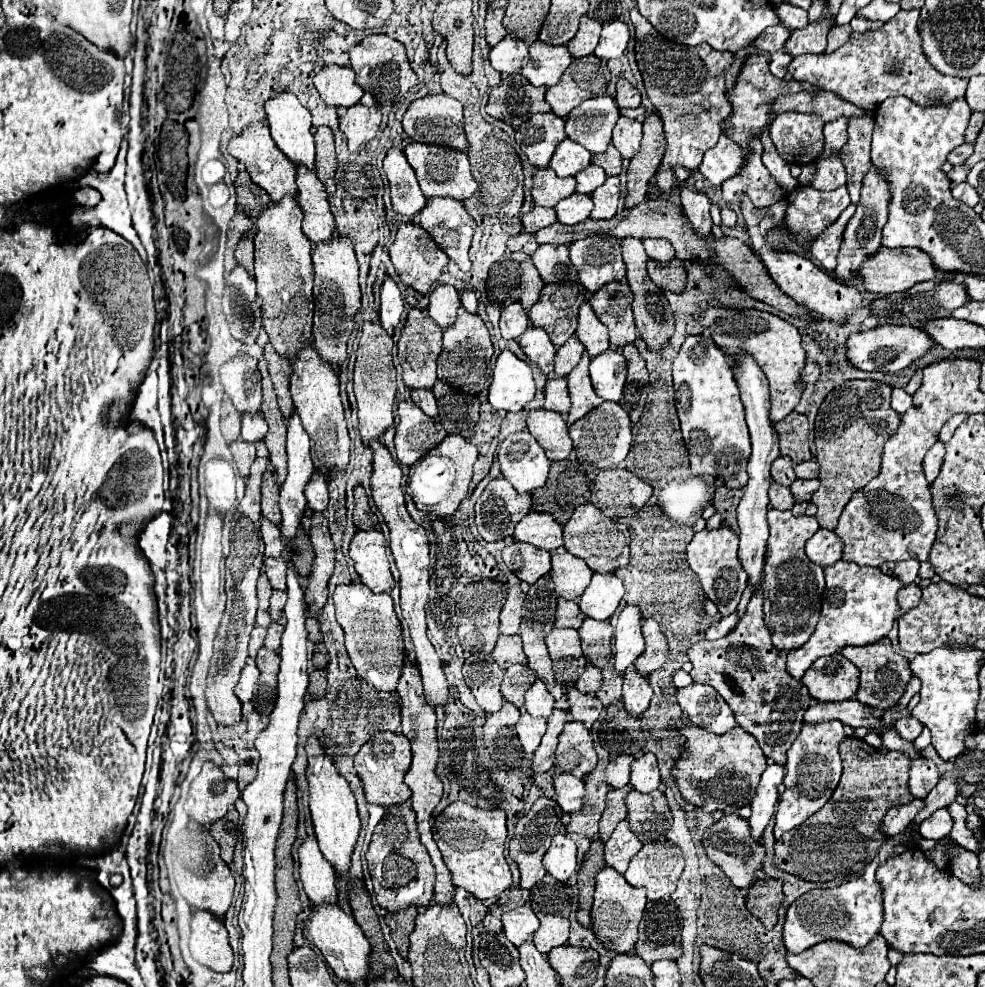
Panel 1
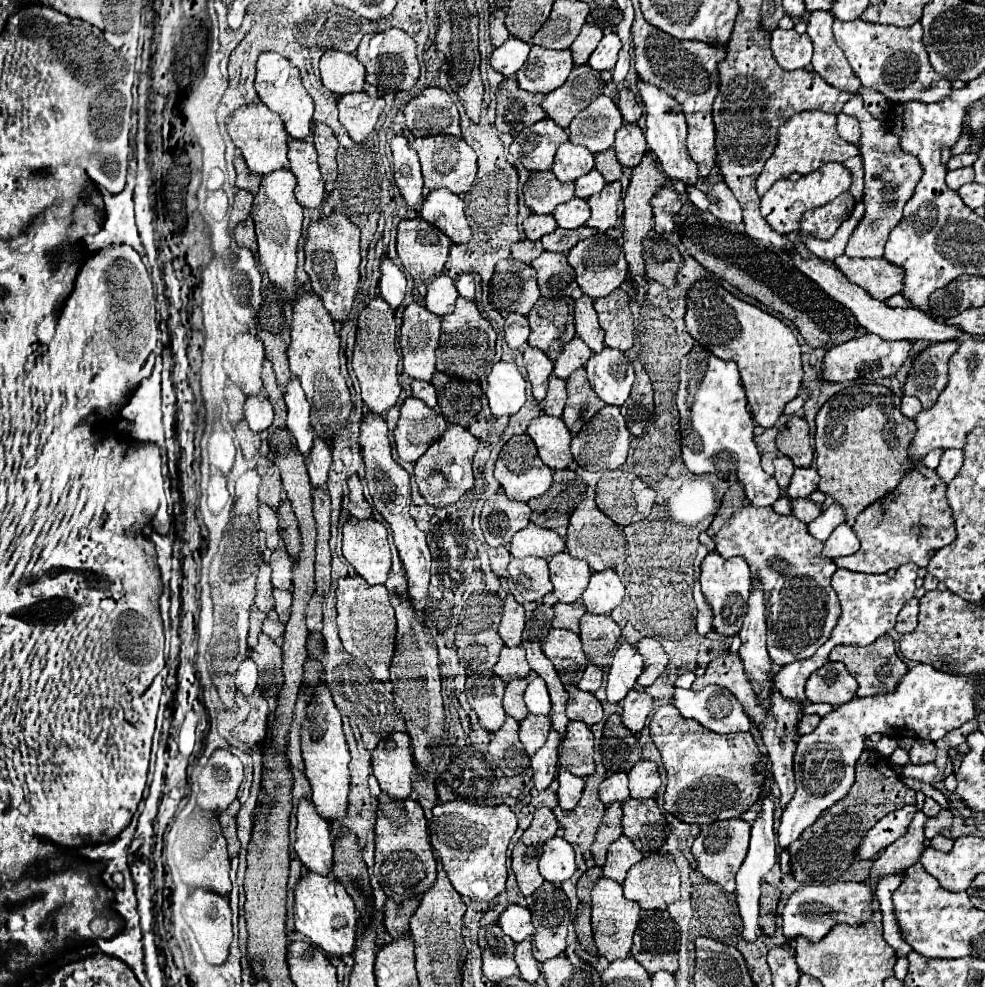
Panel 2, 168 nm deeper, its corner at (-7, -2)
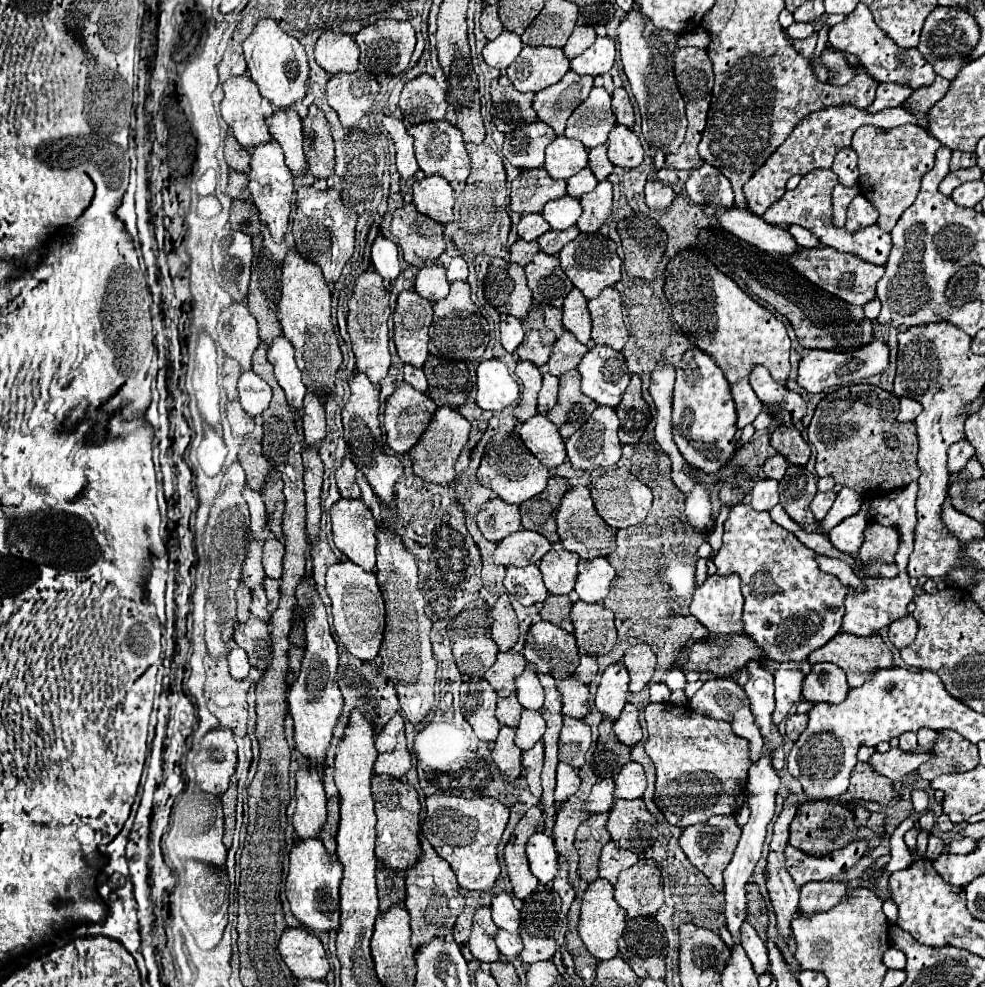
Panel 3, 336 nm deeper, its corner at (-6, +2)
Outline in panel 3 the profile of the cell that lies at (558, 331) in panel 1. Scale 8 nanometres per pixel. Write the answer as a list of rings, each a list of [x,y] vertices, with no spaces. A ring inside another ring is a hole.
[[[531,305],[527,317],[523,319],[523,331],[525,339],[517,347],[517,357],[543,367],[551,355],[553,343],[563,333],[561,311],[551,305]]]

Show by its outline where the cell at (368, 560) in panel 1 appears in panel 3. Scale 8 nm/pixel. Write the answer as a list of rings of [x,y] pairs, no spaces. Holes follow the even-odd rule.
[[[339,499],[329,509],[335,547],[365,571],[375,567],[377,523],[361,499]]]

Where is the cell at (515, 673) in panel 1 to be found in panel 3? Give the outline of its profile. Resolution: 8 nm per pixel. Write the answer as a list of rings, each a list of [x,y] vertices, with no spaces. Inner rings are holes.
[[[511,693],[509,697],[505,697],[505,699],[501,699],[501,701],[497,703],[497,713],[495,713],[495,717],[497,717],[497,721],[499,721],[501,725],[515,729],[521,711],[523,711],[523,707],[519,705],[517,695]]]

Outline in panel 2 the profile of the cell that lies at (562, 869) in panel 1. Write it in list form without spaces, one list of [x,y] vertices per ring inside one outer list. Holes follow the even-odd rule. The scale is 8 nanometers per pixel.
[[[560,835],[552,837],[544,845],[540,857],[540,875],[546,881],[562,883],[576,873],[576,853],[574,847]]]

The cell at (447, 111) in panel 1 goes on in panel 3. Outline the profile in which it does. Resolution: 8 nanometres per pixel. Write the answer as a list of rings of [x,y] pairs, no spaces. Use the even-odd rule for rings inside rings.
[[[419,75],[405,83],[399,99],[405,123],[415,125],[423,121],[445,119],[447,101],[443,89],[437,85],[433,75]]]

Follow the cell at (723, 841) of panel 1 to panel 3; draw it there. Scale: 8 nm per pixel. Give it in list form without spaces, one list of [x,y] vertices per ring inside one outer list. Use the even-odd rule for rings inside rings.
[[[715,815],[705,823],[697,823],[691,827],[685,827],[679,837],[679,847],[687,855],[687,859],[711,881],[711,885],[721,891],[723,887],[723,871],[729,865],[733,857],[733,849],[737,847],[737,841],[741,837],[741,829],[735,823],[733,815]]]

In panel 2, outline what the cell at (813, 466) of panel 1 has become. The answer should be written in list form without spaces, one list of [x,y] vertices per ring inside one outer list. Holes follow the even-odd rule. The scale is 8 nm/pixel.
[[[812,467],[796,469],[792,475],[792,481],[786,489],[786,495],[788,497],[808,497],[816,489],[818,481],[820,481],[820,477],[818,477],[816,469],[812,469]]]

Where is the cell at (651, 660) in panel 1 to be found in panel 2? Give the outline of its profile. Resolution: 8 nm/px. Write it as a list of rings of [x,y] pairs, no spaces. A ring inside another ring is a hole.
[[[644,637],[636,647],[644,657],[644,671],[638,677],[638,685],[648,687],[664,673],[664,669],[668,665],[668,655],[666,655],[664,647],[660,645],[660,641],[654,637]]]

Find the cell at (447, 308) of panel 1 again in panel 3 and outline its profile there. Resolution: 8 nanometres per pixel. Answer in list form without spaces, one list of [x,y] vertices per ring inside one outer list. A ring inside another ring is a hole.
[[[439,263],[425,265],[415,275],[415,291],[429,299],[431,303],[443,299],[449,293],[449,281],[445,277],[445,267]]]

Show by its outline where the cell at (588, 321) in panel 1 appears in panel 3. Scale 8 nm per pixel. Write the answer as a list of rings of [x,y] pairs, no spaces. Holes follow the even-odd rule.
[[[573,289],[565,297],[561,311],[563,311],[563,327],[571,331],[577,337],[577,341],[581,341],[591,349],[595,343],[591,339],[591,315],[587,311],[587,299],[577,289]]]

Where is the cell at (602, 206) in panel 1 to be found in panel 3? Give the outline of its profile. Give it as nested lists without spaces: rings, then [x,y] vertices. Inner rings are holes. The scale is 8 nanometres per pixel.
[[[601,181],[591,193],[585,193],[581,197],[583,213],[577,221],[579,225],[577,229],[581,233],[597,231],[603,223],[609,221],[611,205],[613,205],[613,185],[609,181]]]

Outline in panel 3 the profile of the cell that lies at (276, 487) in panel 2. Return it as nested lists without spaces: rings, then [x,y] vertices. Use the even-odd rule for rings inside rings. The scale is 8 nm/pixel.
[[[247,437],[239,447],[239,463],[245,471],[247,485],[255,491],[261,491],[265,477],[269,473],[269,461],[261,453],[261,443],[253,437]]]

